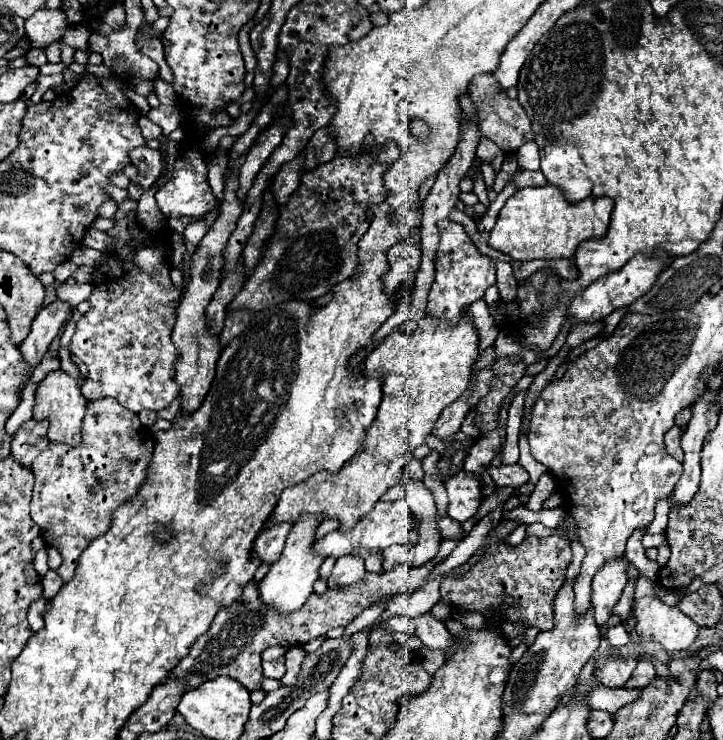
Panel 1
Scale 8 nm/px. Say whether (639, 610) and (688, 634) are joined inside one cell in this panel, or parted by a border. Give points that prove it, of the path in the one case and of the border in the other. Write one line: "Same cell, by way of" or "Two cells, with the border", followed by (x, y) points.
Same cell, by way of (684, 638)

